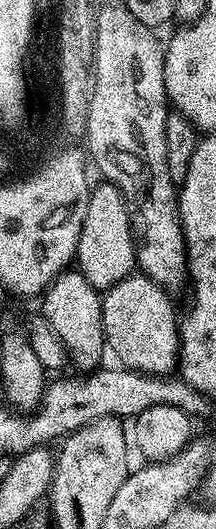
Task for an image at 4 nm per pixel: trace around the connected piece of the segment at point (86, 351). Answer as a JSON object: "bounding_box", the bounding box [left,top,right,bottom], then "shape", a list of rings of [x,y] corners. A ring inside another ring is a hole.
{"bounding_box":[42,270,105,370],"shape":[[[65,270],[42,293],[42,315],[46,316],[49,326],[61,338],[67,347],[67,354],[72,365],[95,370],[100,367],[105,343],[102,326],[102,302],[100,289],[93,287],[77,270]]]}

